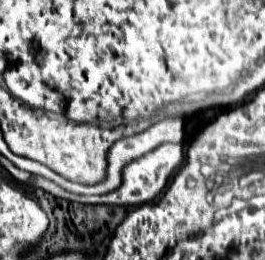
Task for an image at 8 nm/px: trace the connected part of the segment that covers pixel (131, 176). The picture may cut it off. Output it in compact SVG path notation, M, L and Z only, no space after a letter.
M162 144L162 146L158 146L156 150L152 150L150 154L146 154L146 156L142 156L142 158L130 162L130 164L124 168L124 174L122 174L122 176L124 176L122 186L120 186L118 190L106 194L106 196L78 196L78 194L70 194L70 192L66 192L64 188L60 188L58 184L54 184L54 182L50 182L50 180L46 180L46 178L38 178L38 176L32 178L30 184L36 186L36 188L42 188L42 190L46 190L46 192L50 192L50 194L56 196L56 198L64 198L64 200L80 202L80 204L142 206L142 204L146 204L146 202L152 202L152 200L164 190L164 186L168 184L168 180L170 180L170 176L174 174L174 170L178 170L178 166L182 164L182 158L184 158L184 154L182 154L182 146L180 146L180 144Z

